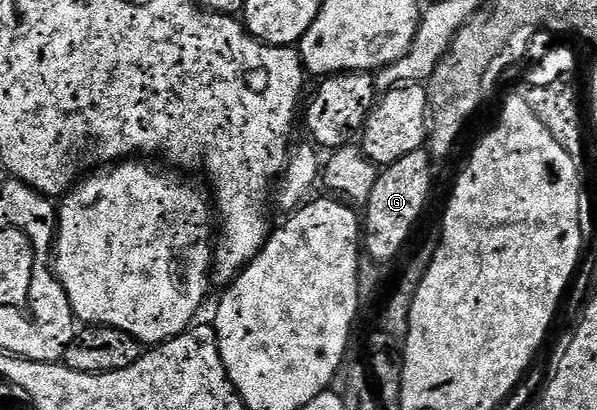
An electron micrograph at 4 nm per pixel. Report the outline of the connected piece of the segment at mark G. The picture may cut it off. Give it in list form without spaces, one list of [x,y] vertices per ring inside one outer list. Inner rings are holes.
[[[426,149],[414,150],[380,173],[373,192],[365,203],[365,250],[376,263],[383,264],[399,254],[399,249],[407,242],[415,221],[423,214],[427,201],[431,198],[431,185],[435,174],[431,171],[433,158]],[[368,234],[368,238],[367,238]]]

